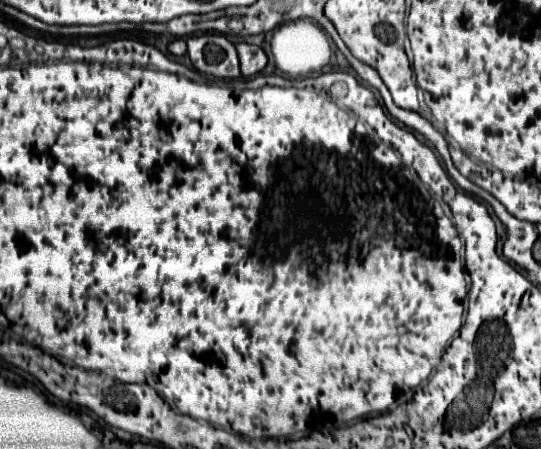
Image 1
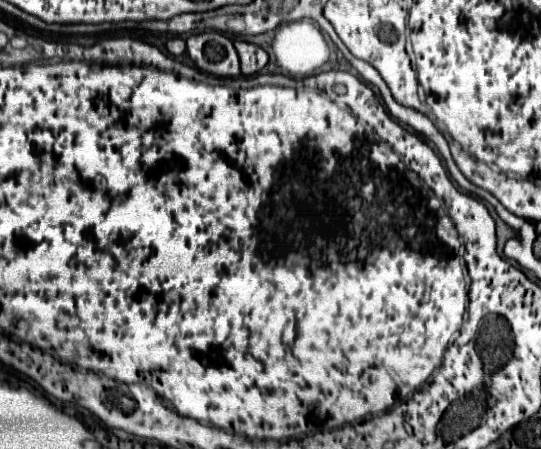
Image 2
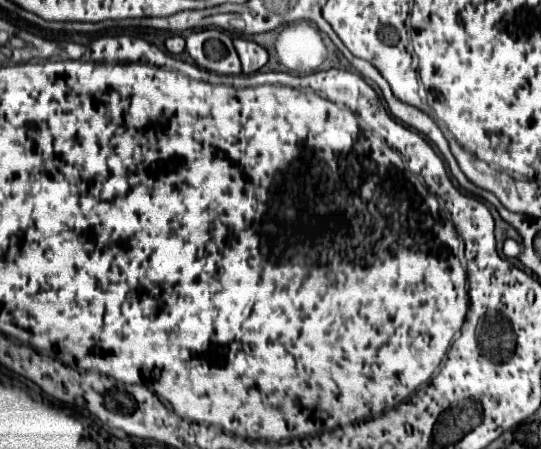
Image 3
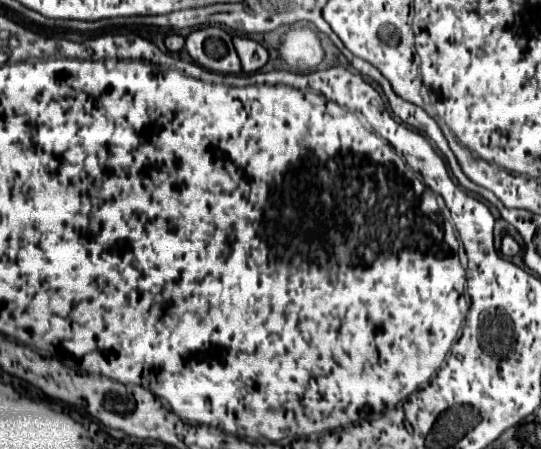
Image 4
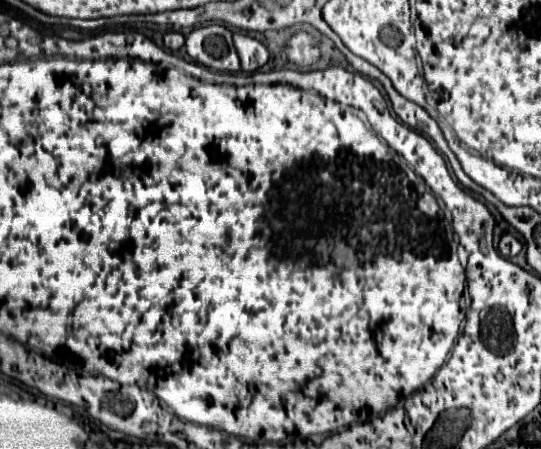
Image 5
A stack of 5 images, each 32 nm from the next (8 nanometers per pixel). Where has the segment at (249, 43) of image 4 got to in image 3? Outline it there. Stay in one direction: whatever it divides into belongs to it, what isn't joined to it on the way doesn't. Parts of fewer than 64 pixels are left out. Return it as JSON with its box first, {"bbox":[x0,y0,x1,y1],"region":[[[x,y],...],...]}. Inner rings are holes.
{"bbox":[234,38,268,74],"region":[[[234,38],[234,46],[236,46],[236,52],[240,56],[241,68],[244,74],[252,74],[268,62],[268,52],[252,40]]]}

